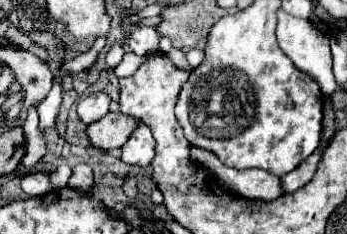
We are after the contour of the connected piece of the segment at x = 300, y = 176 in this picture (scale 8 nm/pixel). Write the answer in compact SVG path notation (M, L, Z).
M316 149L304 163L300 163L294 171L290 171L288 175L284 175L284 177L282 177L282 189L284 189L284 193L294 193L294 191L300 189L302 185L306 185L306 183L312 179L320 157L322 157L322 151Z

